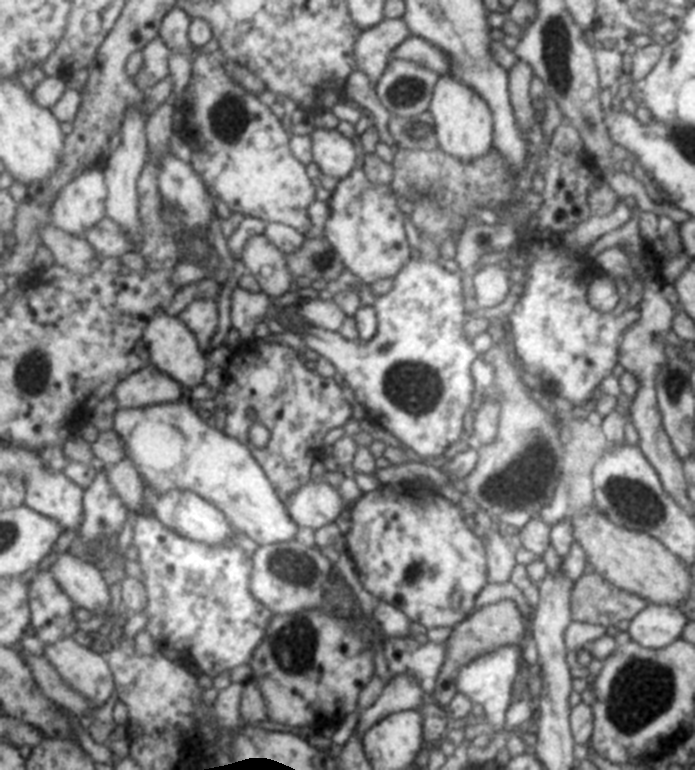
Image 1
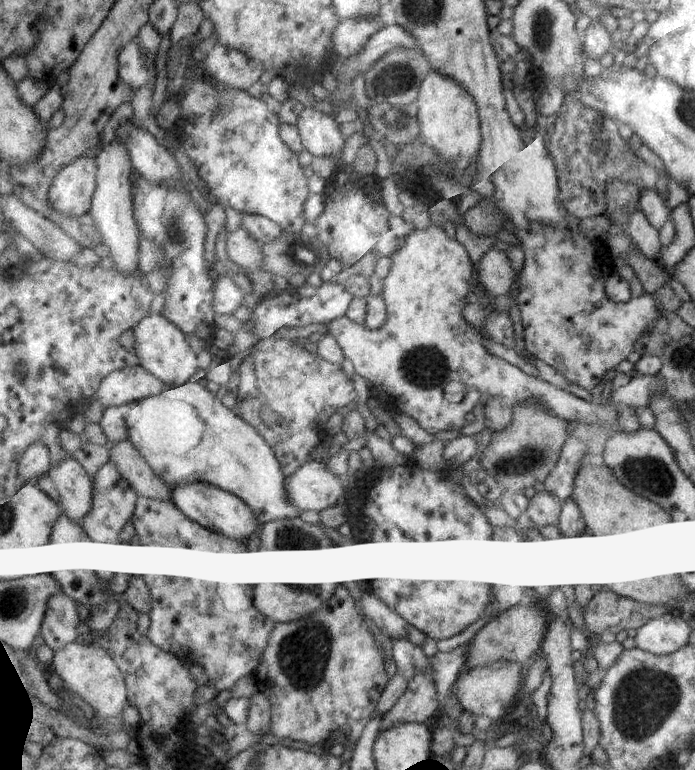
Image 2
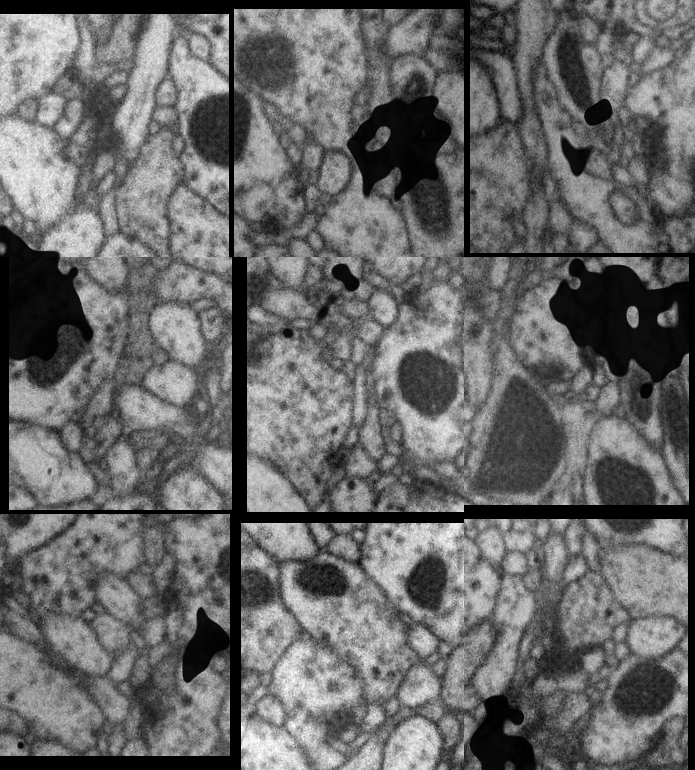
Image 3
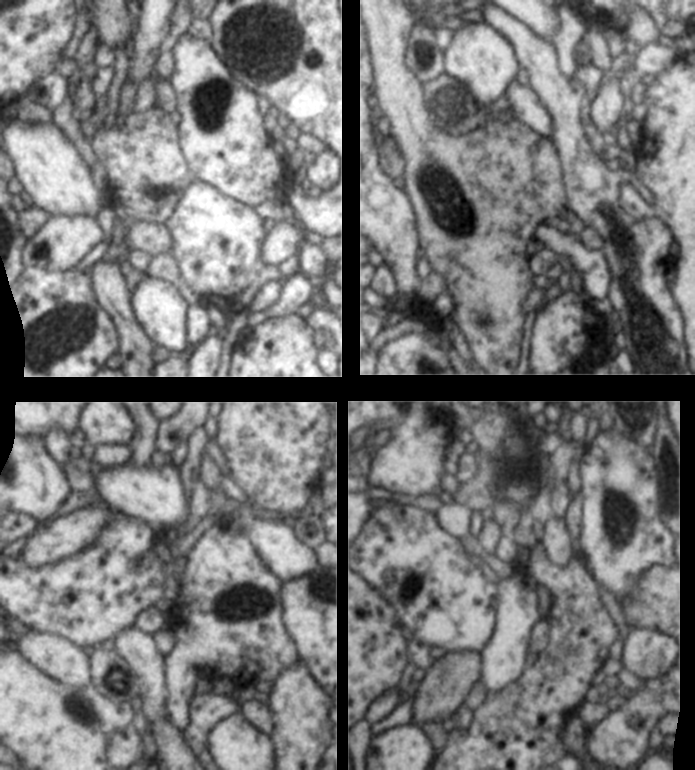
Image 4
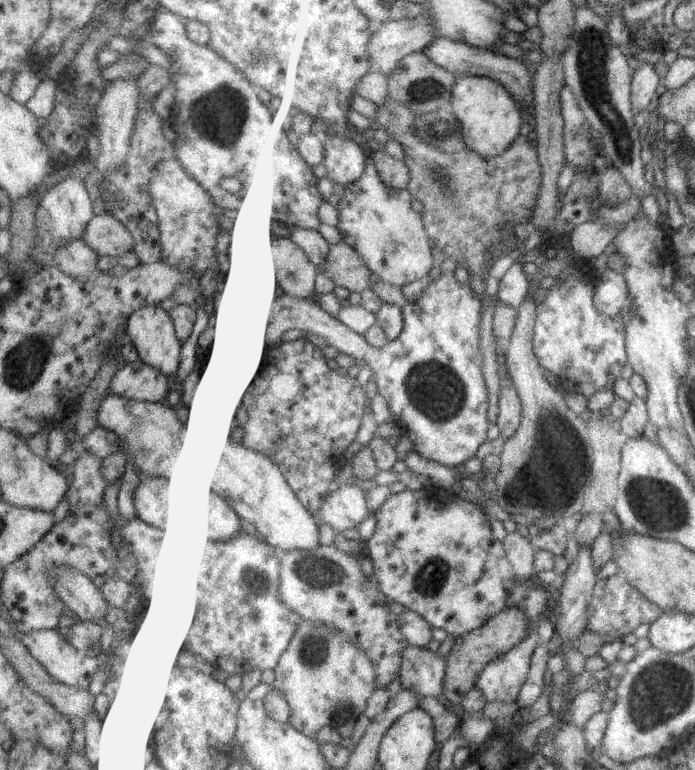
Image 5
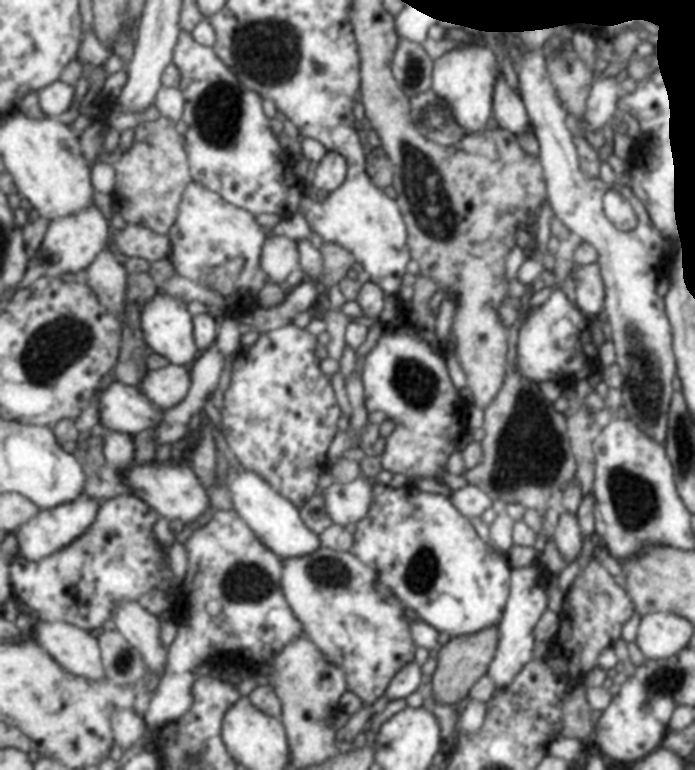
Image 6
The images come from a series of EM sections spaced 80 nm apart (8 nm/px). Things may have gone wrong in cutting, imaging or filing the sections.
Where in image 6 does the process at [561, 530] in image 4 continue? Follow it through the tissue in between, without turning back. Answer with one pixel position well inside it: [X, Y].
[567, 536]

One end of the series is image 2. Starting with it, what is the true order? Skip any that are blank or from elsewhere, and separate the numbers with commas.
2, 1, 5, 3, 6, 4

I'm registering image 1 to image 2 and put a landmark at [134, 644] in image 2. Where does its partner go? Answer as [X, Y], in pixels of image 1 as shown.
[123, 640]

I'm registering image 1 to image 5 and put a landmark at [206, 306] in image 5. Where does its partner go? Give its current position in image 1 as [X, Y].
[226, 311]

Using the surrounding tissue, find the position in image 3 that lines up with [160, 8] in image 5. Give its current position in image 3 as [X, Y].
[168, 24]

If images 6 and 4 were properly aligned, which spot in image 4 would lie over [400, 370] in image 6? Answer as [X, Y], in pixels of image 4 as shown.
[412, 359]

